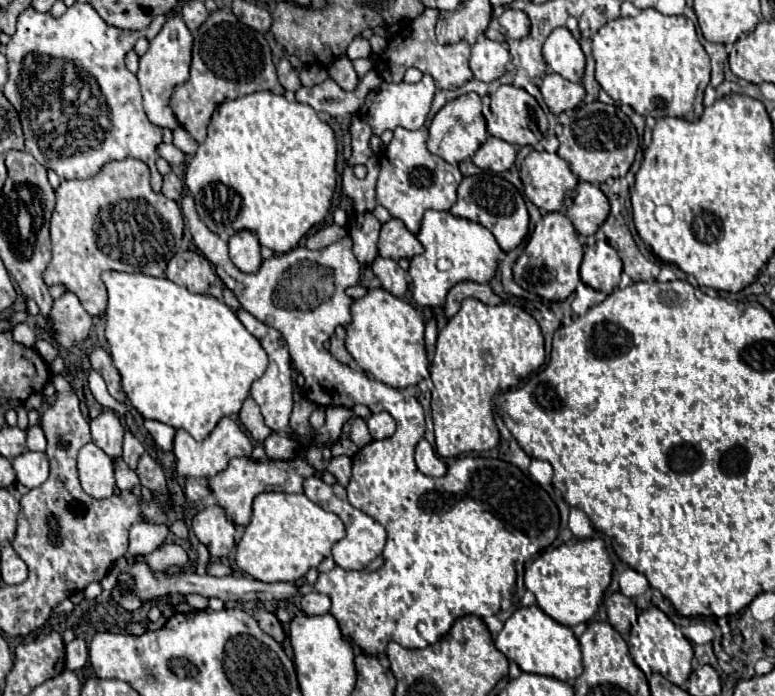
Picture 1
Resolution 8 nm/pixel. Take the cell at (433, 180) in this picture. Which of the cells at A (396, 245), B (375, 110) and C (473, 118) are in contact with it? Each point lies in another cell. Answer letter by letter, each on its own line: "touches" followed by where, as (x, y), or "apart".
A: touches (405, 225)
B: touches (407, 128)
C: touches (436, 154)

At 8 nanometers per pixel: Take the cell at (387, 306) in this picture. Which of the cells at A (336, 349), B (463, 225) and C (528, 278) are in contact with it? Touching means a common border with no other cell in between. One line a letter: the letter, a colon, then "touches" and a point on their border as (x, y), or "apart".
A: touches (346, 348)
B: touches (415, 305)
C: apart

